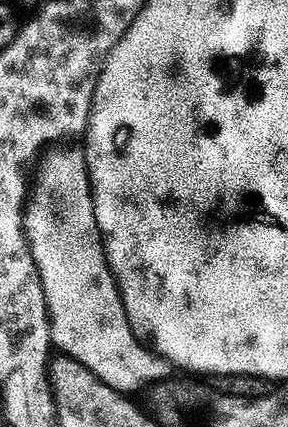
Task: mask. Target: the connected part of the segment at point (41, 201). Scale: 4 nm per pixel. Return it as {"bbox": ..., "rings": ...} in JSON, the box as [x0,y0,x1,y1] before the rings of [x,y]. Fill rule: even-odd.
{"bbox":[23,146,171,394],"rings":[[[80,146],[61,147],[42,161],[37,180],[32,180],[23,207],[23,222],[25,239],[29,243],[46,298],[52,346],[121,394],[134,394],[133,391],[148,383],[167,378],[171,372],[169,360],[142,343],[127,321],[121,294],[105,256],[105,247],[101,244],[101,234],[93,212],[93,190],[89,187],[89,168],[85,166],[85,153]]]}

